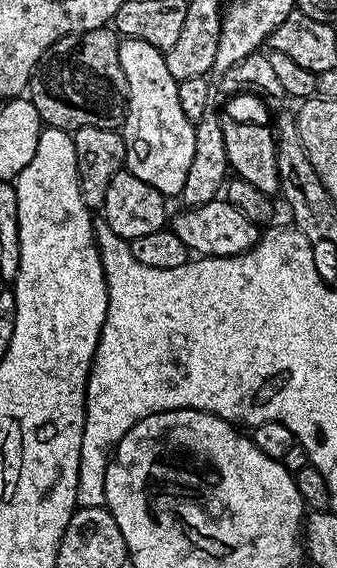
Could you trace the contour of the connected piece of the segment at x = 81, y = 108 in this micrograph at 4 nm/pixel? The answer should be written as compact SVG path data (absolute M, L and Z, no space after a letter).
M113 26L97 27L91 31L81 31L75 35L60 37L40 57L36 69L30 78L28 98L36 105L36 113L40 113L43 124L48 127L58 127L61 131L71 133L85 127L109 127L118 129L126 121L126 94L128 81L124 77L124 69L120 69L120 36Z

